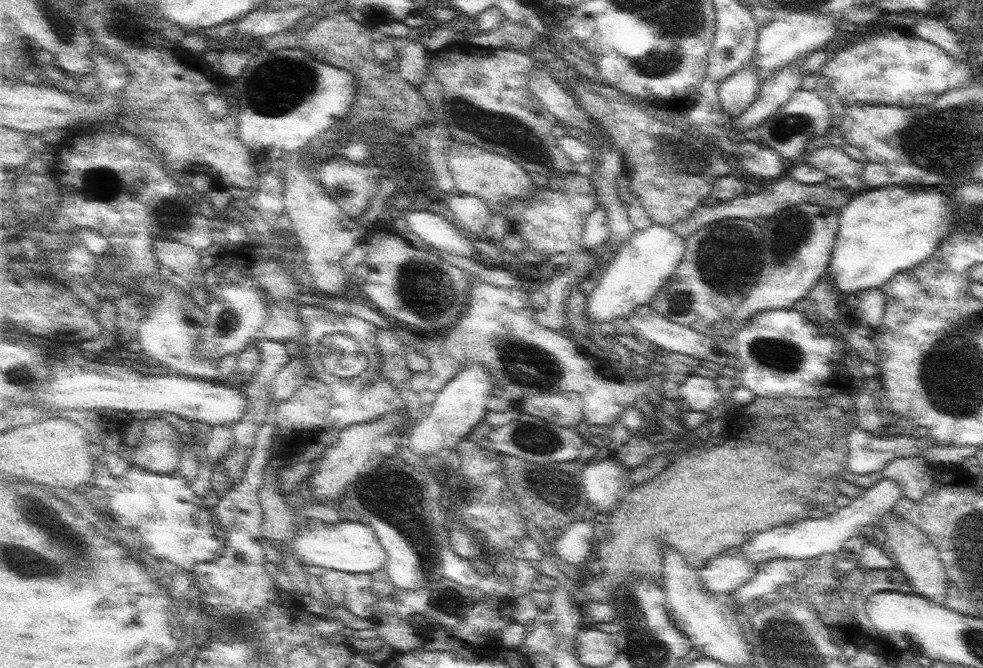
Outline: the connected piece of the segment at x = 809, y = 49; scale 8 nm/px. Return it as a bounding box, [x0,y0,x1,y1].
[752,12,844,80]

